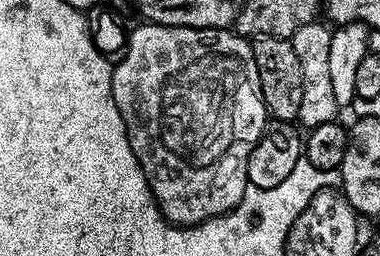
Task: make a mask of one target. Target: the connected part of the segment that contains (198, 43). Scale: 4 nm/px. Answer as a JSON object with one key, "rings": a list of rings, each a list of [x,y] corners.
{"rings":[[[141,25],[129,31],[124,56],[113,67],[112,96],[162,215],[176,226],[194,226],[233,210],[246,191],[248,156],[268,125],[254,48],[233,30]]]}

